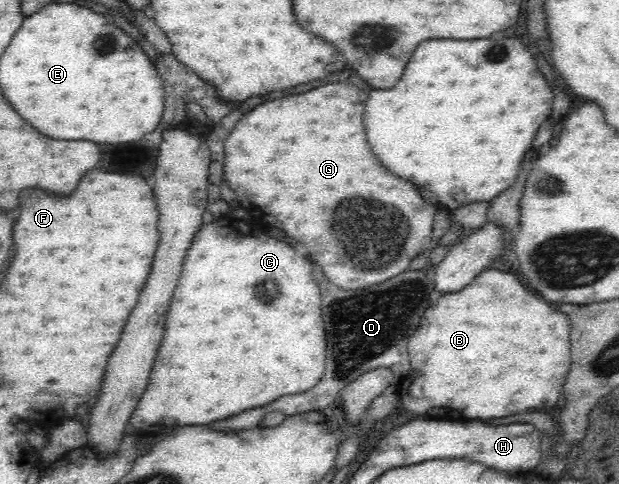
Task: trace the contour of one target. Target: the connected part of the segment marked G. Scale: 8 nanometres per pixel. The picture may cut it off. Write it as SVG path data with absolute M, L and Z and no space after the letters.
M352 72L342 83L328 83L328 85L316 87L312 91L306 91L302 95L288 95L288 97L282 97L282 99L268 101L268 103L258 105L256 109L252 109L248 115L244 115L236 123L236 127L230 131L228 141L224 145L224 153L226 153L226 157L224 157L226 159L226 163L224 163L224 179L236 191L238 201L242 201L244 205L246 205L246 201L252 203L252 205L256 205L262 213L266 213L270 217L268 223L274 219L272 223L278 225L278 219L282 219L284 231L288 231L288 235L294 237L296 241L300 241L306 247L310 247L314 259L318 259L318 267L322 267L322 271L326 271L326 279L330 279L330 283L338 285L340 289L364 289L365 287L373 286L374 284L379 284L385 282L387 279L396 277L396 275L401 274L403 271L409 270L410 261L414 257L418 257L422 252L428 253L436 244L432 236L435 207L430 207L418 195L418 191L416 191L416 187L412 183L406 183L404 179L398 179L396 175L390 175L390 171L386 171L380 165L380 161L372 155L372 151L370 151L370 147L366 143L362 115L364 115L364 105L366 105L370 91L372 91L372 87L365 83L358 73Z

